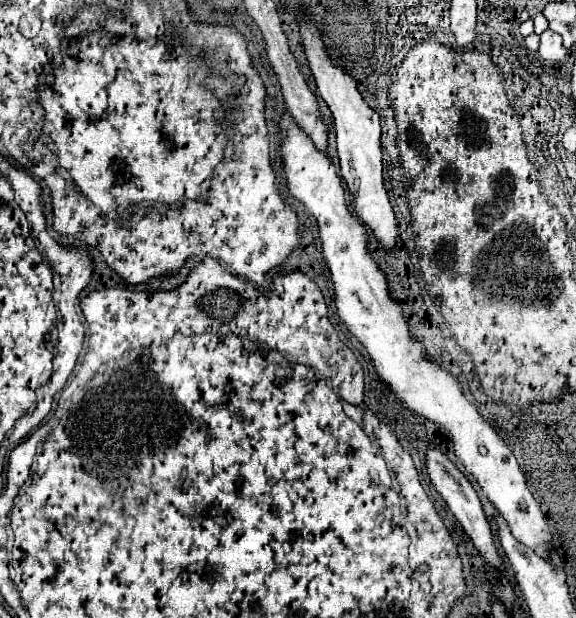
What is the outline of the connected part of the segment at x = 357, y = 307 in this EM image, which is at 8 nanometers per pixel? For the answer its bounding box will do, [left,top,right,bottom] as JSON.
[279,114,553,560]

